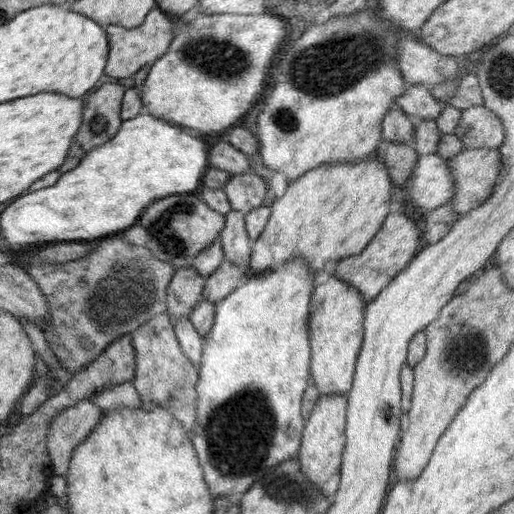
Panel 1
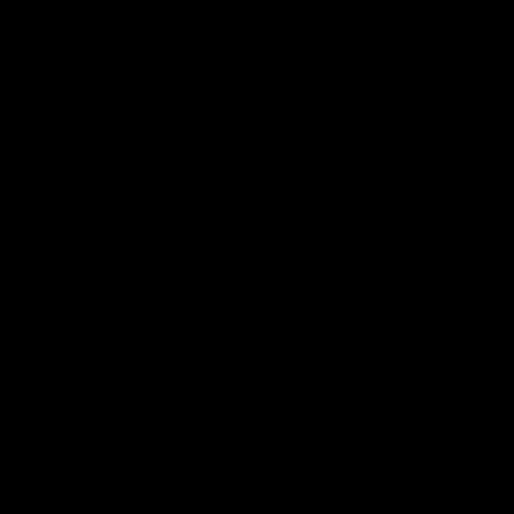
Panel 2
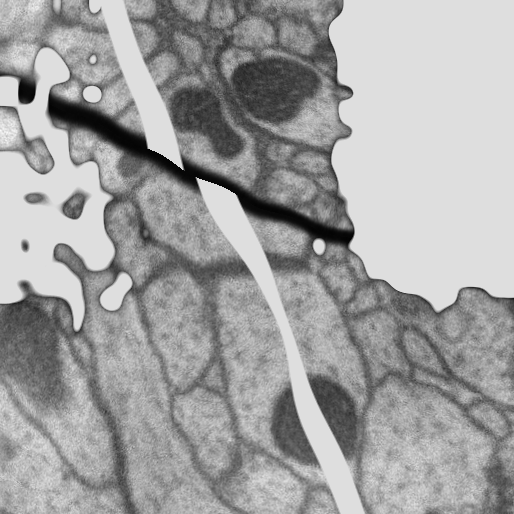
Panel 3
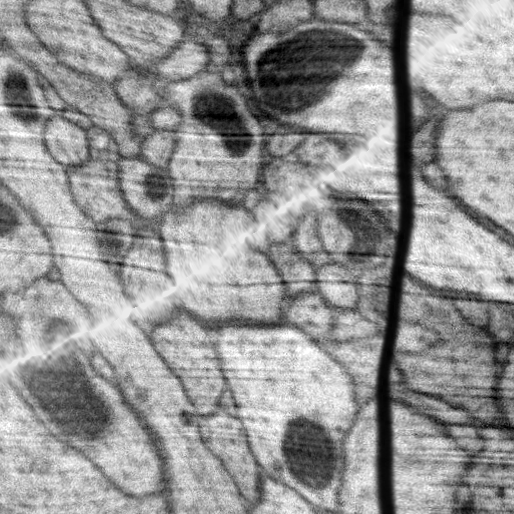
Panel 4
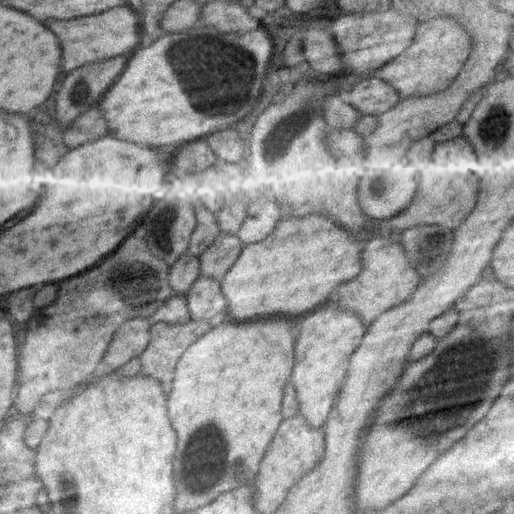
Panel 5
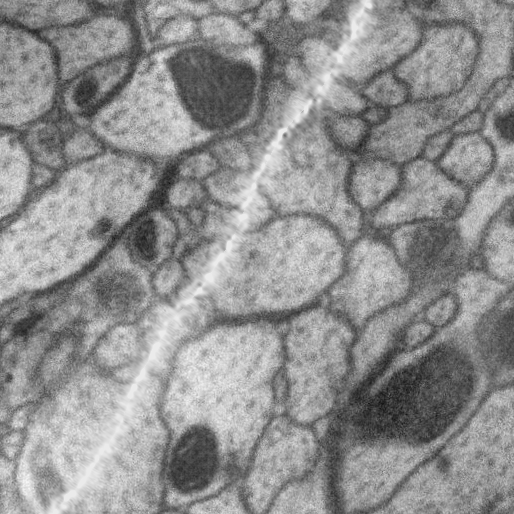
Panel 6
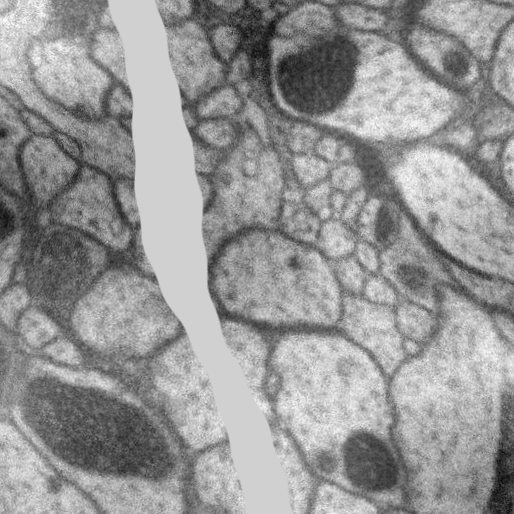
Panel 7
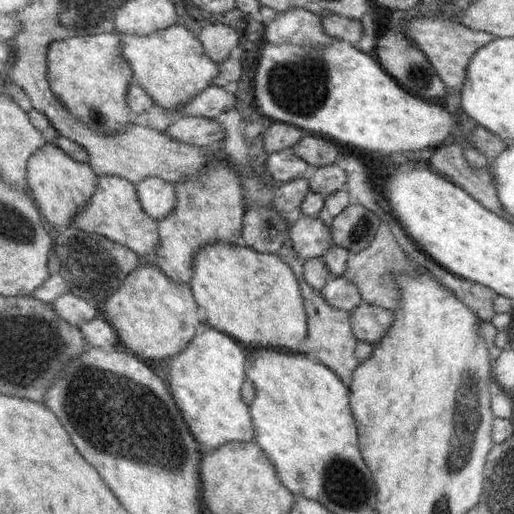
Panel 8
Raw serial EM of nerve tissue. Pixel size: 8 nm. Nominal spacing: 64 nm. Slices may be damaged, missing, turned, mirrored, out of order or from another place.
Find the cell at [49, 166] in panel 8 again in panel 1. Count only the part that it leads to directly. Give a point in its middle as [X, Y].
[480, 129]

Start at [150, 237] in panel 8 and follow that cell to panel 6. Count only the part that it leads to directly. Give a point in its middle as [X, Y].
[427, 194]

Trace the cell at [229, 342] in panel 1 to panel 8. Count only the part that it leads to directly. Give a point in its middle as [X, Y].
[306, 424]

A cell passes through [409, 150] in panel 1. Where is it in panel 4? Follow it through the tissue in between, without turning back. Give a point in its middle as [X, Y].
[156, 150]

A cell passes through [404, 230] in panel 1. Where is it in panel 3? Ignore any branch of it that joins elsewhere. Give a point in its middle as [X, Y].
[122, 235]

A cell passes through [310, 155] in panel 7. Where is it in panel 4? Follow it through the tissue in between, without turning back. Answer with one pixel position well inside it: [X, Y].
[284, 178]

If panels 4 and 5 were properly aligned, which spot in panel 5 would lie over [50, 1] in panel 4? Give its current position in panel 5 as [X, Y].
[457, 20]

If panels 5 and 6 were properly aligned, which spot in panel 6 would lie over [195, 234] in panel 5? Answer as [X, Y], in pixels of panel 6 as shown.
[179, 243]

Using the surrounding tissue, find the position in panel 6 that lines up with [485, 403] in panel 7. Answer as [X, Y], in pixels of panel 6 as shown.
[63, 423]

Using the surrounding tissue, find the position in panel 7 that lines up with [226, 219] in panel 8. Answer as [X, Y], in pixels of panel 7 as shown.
[267, 216]

